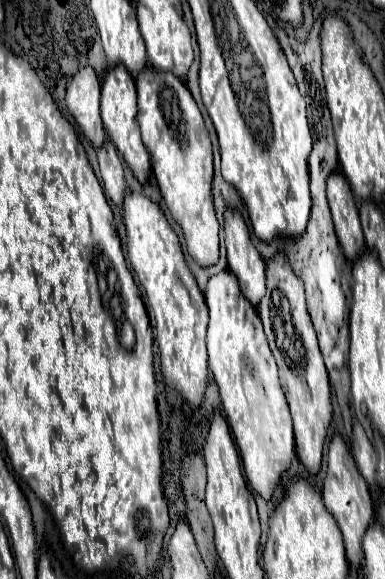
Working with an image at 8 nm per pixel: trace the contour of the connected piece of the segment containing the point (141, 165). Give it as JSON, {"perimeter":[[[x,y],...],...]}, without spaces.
{"perimeter":[[[113,67],[105,79],[103,79],[103,87],[101,87],[101,119],[103,119],[103,127],[109,135],[109,139],[113,141],[113,145],[117,147],[117,151],[121,153],[121,157],[125,159],[127,167],[133,171],[135,179],[143,185],[149,177],[149,169],[151,169],[151,155],[147,151],[147,147],[141,143],[141,133],[137,131],[137,93],[135,93],[135,83],[133,77],[125,71],[125,67]]]}

